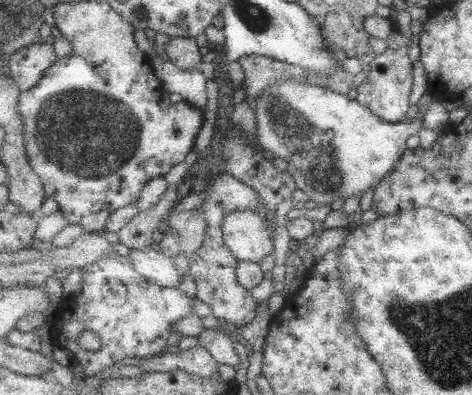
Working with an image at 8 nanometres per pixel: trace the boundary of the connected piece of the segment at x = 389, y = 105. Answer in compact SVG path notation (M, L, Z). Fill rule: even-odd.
M393 21L393 25L394 32L386 40L385 52L375 57L371 63L369 76L365 78L353 96L382 120L401 123L405 120L407 112L413 108L409 104L409 96L411 96L411 88L413 88L413 61L411 62L411 58L409 58L409 45L417 40L417 32L414 31L415 38L409 41L405 36L401 36L395 21Z

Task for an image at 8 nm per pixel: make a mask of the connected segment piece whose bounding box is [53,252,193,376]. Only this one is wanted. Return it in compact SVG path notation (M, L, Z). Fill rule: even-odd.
M117 252L108 255L95 265L83 268L83 290L77 297L71 298L69 304L69 324L67 312L63 310L63 318L55 320L53 328L57 330L58 346L65 349L82 366L84 376L97 376L104 368L113 367L113 363L121 362L127 357L151 357L156 353L167 351L167 338L171 336L173 326L193 312L193 297L187 296L179 288L165 288L164 285L151 282L133 268L129 257L119 256ZM83 330L91 330L100 337L101 347L97 351L83 350L79 346L79 338Z

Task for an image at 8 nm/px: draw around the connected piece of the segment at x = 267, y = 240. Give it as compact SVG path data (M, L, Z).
M255 209L245 211L233 211L225 215L224 240L225 244L232 249L233 255L237 256L238 261L261 263L263 258L274 253L273 228L269 226L269 217L262 216Z

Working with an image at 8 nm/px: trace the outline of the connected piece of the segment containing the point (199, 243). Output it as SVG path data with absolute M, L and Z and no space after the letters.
M203 209L170 214L168 225L171 232L164 232L159 245L166 256L174 258L179 254L192 257L203 246L207 236L207 221L203 216Z

